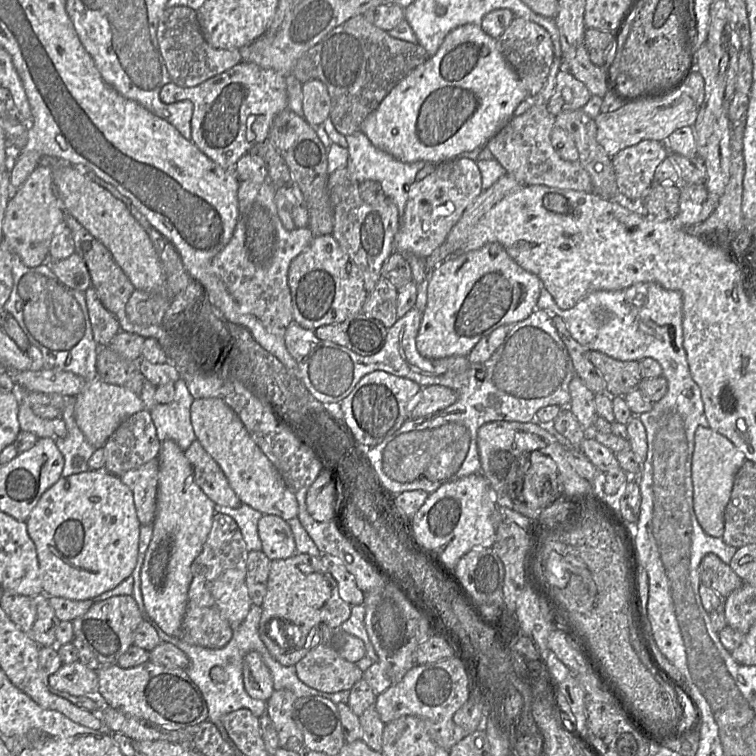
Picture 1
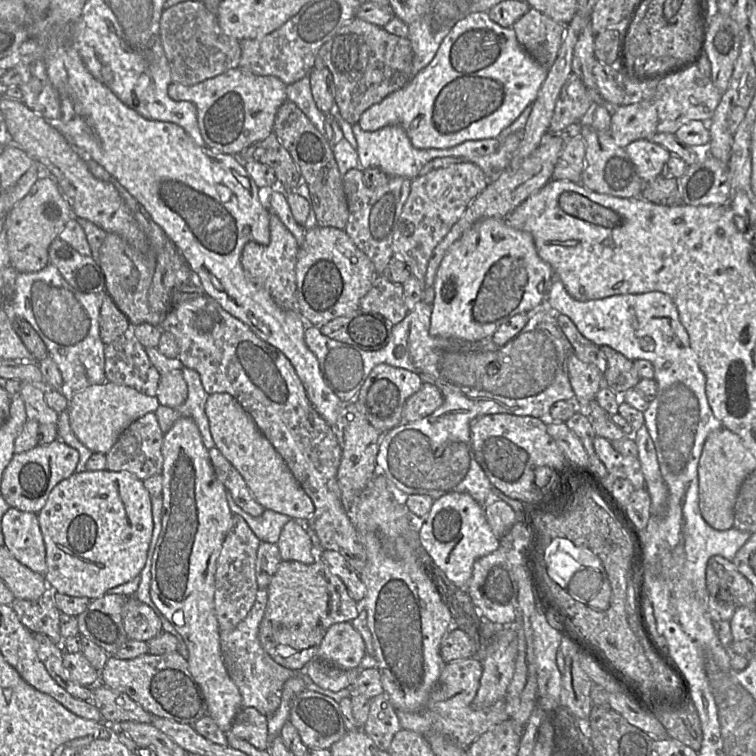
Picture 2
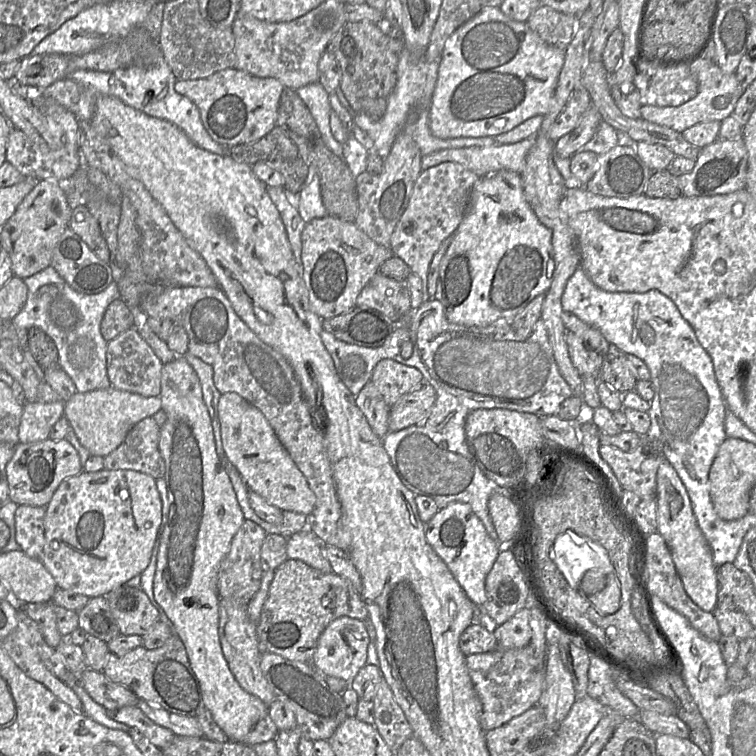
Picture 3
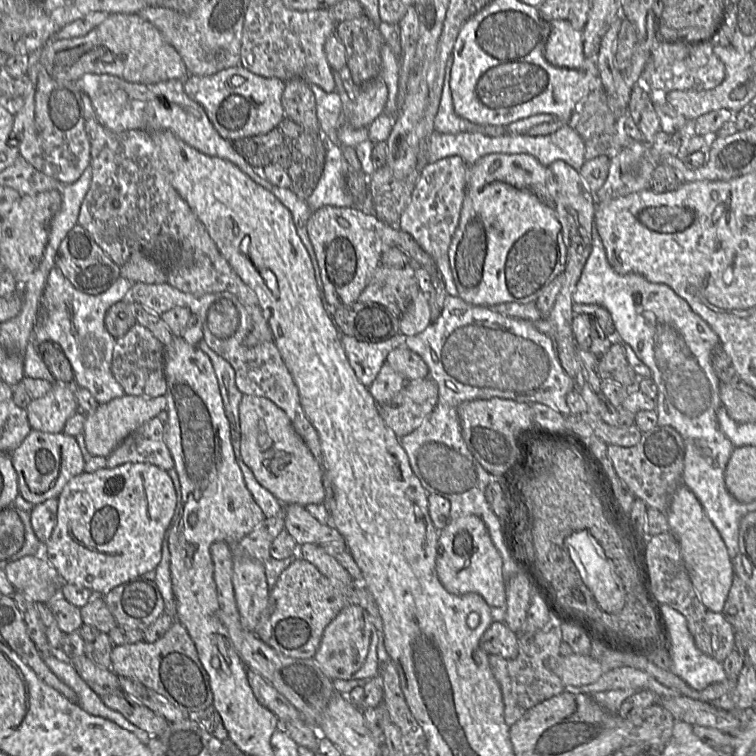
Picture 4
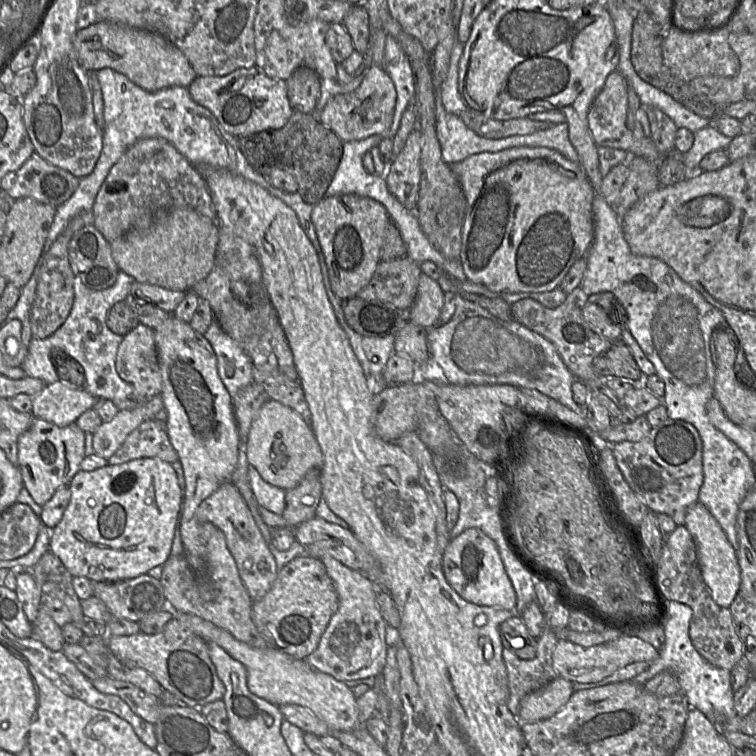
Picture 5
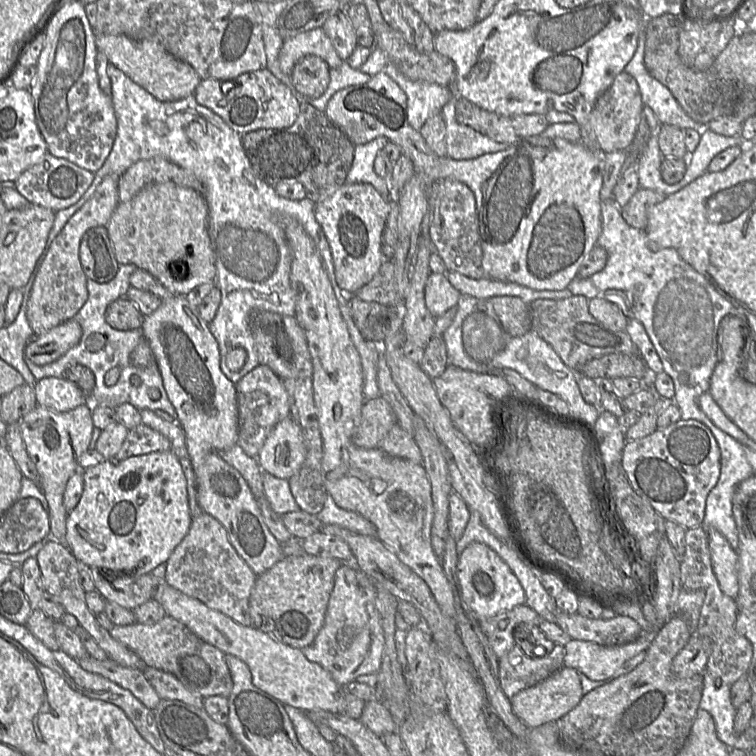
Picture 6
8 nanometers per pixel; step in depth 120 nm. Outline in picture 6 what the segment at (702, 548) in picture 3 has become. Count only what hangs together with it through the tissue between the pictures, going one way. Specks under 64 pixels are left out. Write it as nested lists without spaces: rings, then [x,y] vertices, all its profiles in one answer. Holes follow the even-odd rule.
[[[708,529],[707,538],[714,575],[721,591],[736,598],[738,593],[738,554],[717,530]]]

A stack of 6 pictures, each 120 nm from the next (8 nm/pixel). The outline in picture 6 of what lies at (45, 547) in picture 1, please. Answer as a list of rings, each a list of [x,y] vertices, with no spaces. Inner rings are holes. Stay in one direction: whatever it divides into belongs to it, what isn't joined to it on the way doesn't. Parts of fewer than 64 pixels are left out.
[[[172,451],[152,452],[120,462],[103,461],[84,470],[83,480],[82,496],[66,519],[66,546],[82,567],[130,575],[151,573],[158,565],[168,561],[191,527],[193,518],[187,479],[179,458]]]

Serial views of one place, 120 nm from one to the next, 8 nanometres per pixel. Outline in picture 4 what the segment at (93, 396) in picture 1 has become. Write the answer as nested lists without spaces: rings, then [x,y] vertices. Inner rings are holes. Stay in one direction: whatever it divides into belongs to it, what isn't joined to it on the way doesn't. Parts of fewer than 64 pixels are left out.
[[[125,394],[107,403],[99,404],[93,413],[86,415],[82,431],[89,453],[92,456],[108,457],[128,435],[163,410],[167,410],[167,400],[164,395],[142,397]]]

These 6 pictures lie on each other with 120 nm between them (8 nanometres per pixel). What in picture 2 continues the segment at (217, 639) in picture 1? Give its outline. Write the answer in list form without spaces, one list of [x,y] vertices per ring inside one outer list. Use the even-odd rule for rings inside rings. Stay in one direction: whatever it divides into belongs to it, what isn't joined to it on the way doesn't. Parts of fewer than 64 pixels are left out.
[[[234,514],[233,524],[223,542],[215,573],[214,604],[220,632],[233,630],[247,616],[255,602],[258,592],[255,567],[260,543],[247,522]]]

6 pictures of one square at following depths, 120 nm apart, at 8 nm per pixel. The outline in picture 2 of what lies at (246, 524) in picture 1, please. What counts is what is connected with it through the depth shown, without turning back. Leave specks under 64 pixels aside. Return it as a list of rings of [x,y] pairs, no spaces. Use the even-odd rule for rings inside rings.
[[[227,492],[228,504],[231,511],[241,516],[261,542],[276,544],[284,525],[292,518],[269,509],[265,509],[262,515],[255,517],[246,513],[233,500]]]

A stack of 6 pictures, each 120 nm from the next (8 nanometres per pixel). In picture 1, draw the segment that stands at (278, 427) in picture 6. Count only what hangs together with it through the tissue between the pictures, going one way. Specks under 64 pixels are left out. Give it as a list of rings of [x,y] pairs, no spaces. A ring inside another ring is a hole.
[[[217,397],[195,399],[191,406],[191,422],[197,440],[219,464],[242,504],[286,521],[298,516],[296,496],[253,440],[238,414],[224,400]]]

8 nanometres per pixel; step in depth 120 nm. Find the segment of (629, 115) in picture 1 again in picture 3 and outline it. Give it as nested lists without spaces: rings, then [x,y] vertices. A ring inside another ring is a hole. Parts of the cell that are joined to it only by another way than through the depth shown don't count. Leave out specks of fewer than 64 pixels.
[[[643,55],[642,59],[636,64],[633,83],[640,95],[641,119],[671,128],[680,133],[699,123],[707,121],[721,122],[733,113],[740,97],[735,73],[724,73],[717,64],[704,59],[700,55],[681,62],[671,62],[659,58],[649,59],[646,55]]]

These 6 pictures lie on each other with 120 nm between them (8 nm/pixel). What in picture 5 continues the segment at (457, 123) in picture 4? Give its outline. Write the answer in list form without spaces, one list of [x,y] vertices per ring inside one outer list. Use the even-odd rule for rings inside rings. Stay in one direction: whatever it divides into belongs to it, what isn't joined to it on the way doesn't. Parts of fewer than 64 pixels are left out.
[[[456,39],[450,55],[447,76],[442,85],[442,104],[447,112],[456,115],[460,115],[467,109],[458,91],[459,61],[463,53],[464,44],[459,43]]]

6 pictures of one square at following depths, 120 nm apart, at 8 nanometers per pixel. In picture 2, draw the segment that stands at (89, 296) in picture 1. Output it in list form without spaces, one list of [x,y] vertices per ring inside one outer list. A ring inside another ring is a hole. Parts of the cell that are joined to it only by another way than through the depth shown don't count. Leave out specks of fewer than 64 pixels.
[[[106,293],[99,313],[99,334],[102,342],[107,345],[127,333],[130,328],[128,318]]]

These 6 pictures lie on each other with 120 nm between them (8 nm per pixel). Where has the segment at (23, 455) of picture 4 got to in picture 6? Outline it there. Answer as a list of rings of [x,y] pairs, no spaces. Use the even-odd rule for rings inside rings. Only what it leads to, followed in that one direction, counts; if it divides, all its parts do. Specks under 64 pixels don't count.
[[[92,401],[75,409],[56,413],[36,406],[20,421],[20,430],[26,451],[39,474],[39,487],[47,502],[52,539],[66,545],[66,519],[68,512],[63,504],[66,484],[70,477],[81,471],[79,459],[89,448],[94,429],[92,420]]]

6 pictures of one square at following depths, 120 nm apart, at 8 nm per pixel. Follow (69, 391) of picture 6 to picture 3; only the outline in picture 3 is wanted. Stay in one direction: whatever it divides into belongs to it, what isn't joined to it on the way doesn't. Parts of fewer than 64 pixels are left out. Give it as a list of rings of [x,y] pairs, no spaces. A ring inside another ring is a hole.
[[[65,401],[26,402],[19,427],[19,444],[44,441],[52,427],[64,417]]]

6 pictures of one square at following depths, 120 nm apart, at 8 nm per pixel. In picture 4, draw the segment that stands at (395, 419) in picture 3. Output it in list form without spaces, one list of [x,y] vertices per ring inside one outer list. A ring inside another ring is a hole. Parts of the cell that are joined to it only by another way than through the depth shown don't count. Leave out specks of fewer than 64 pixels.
[[[430,378],[407,381],[397,396],[387,404],[378,404],[378,412],[385,424],[401,438],[416,428],[432,412],[438,400],[438,386]]]

